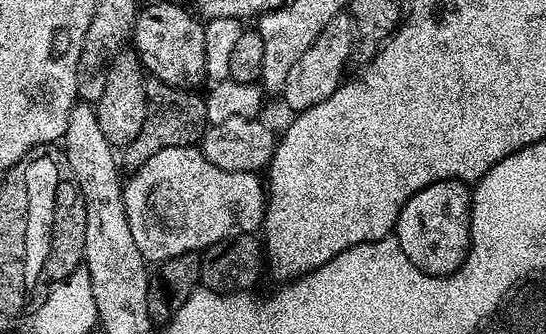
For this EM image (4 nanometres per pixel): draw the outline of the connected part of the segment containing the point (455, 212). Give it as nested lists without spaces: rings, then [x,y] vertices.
[[[449,178],[428,184],[404,204],[392,234],[398,239],[400,248],[404,248],[404,256],[408,256],[418,270],[445,276],[455,274],[462,267],[470,250],[471,201],[471,187],[456,178]]]

